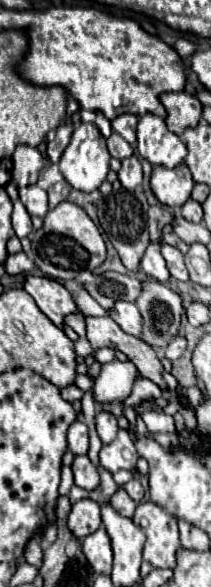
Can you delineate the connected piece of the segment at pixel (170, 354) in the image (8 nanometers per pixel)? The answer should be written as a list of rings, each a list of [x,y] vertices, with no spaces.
[[[180,335],[174,337],[166,347],[166,359],[178,359],[184,353],[184,349],[186,349],[186,339]]]

